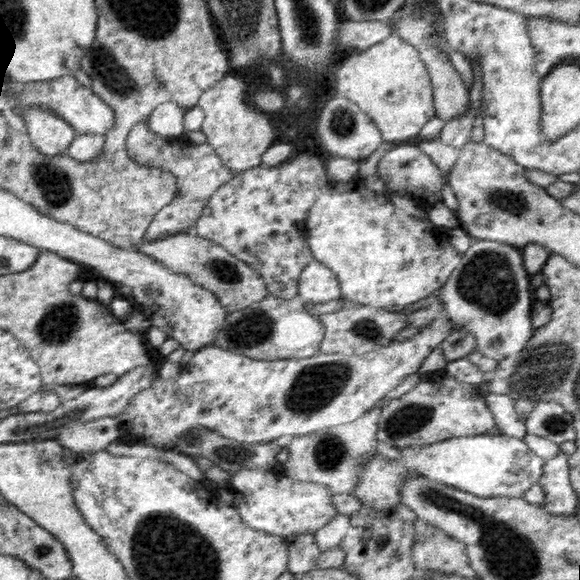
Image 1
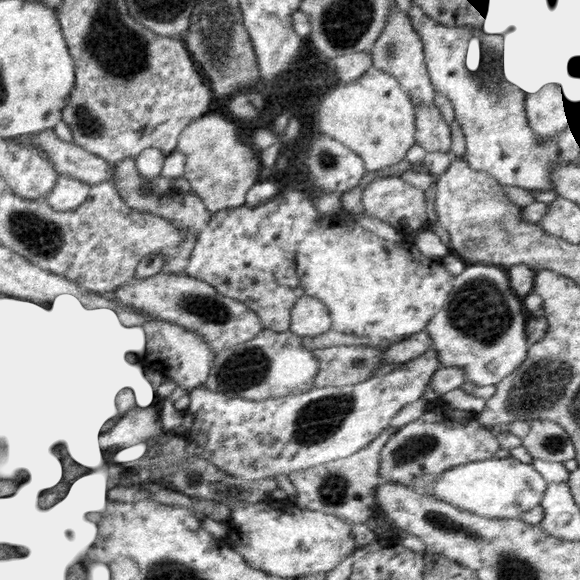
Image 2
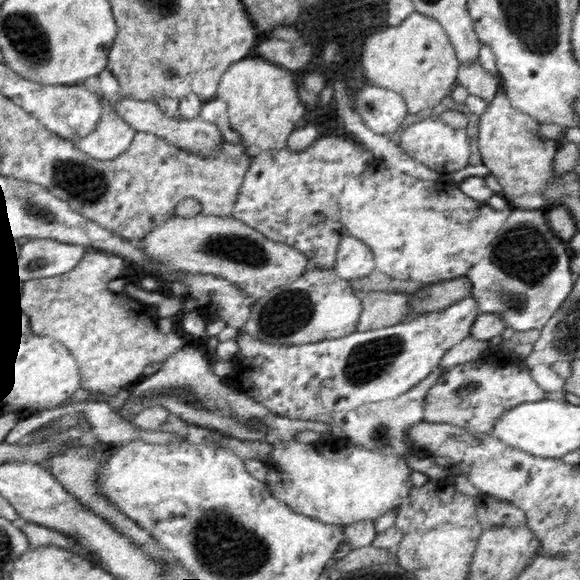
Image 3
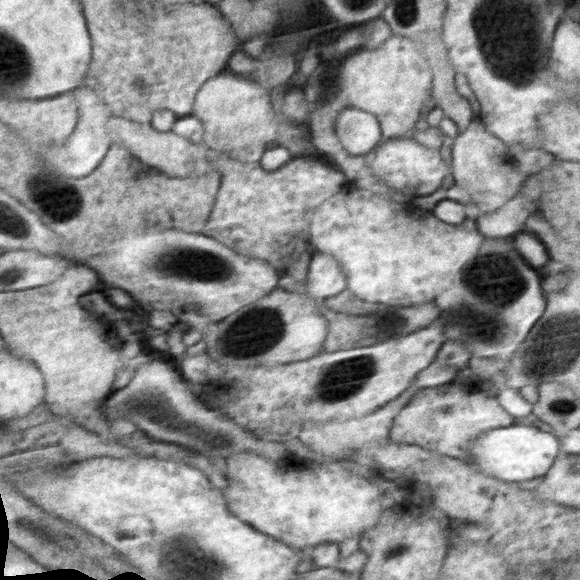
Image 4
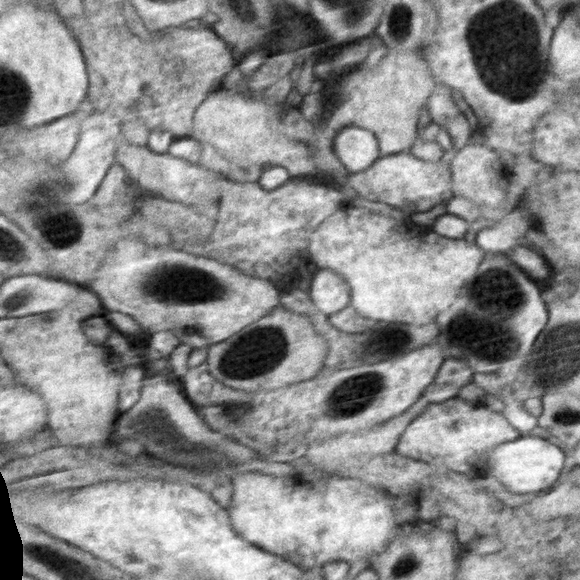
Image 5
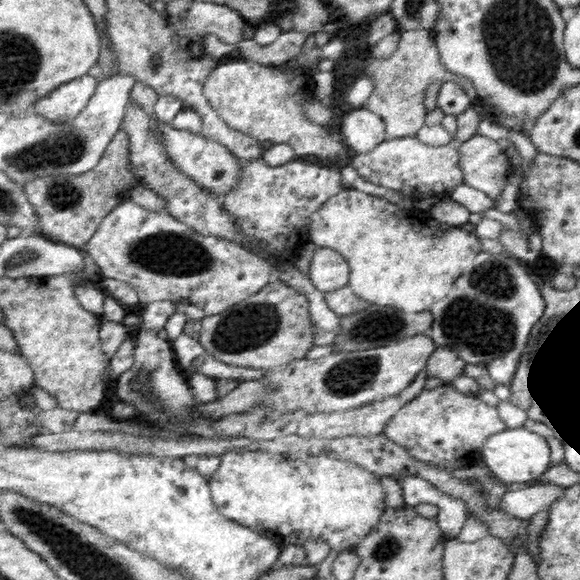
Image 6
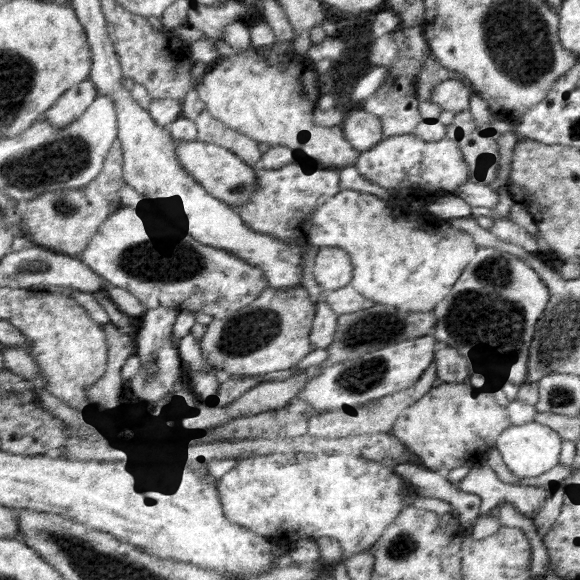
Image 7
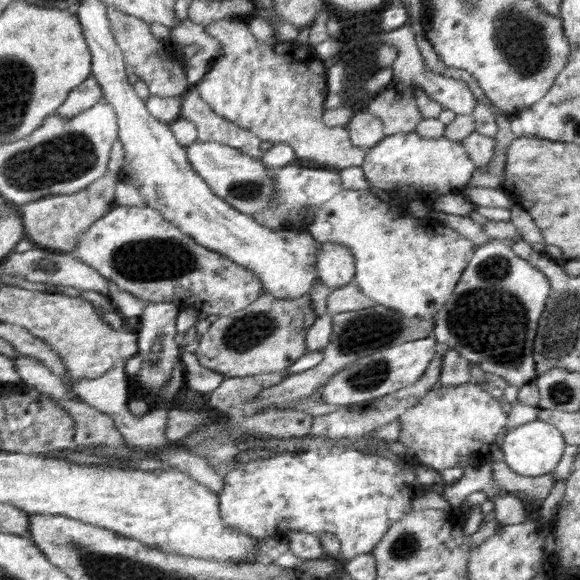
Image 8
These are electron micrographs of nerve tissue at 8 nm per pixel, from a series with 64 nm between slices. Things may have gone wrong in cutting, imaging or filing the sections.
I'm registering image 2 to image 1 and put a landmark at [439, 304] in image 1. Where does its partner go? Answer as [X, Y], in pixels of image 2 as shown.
[431, 333]

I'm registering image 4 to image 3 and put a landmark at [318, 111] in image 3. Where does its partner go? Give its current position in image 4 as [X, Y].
[292, 131]

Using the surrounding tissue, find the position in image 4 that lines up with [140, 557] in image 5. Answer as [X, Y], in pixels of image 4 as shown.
[132, 534]

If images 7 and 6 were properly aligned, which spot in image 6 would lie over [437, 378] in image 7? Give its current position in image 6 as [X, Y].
[432, 381]

